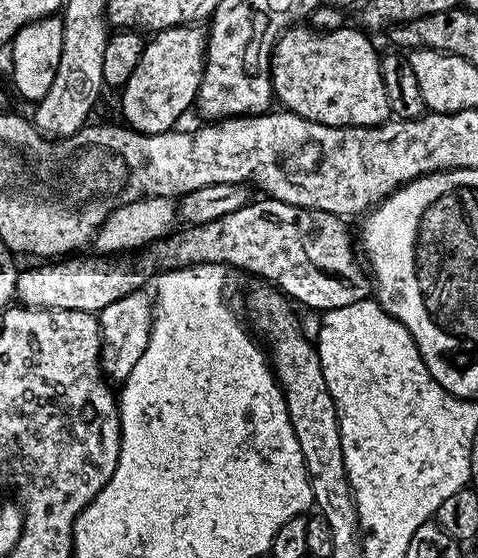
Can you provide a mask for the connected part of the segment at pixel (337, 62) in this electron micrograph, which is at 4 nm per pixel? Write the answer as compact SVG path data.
M292 26L280 36L271 52L271 90L286 111L338 128L368 128L392 119L385 82L381 82L380 53L375 53L370 35L356 28L344 26L327 32Z

